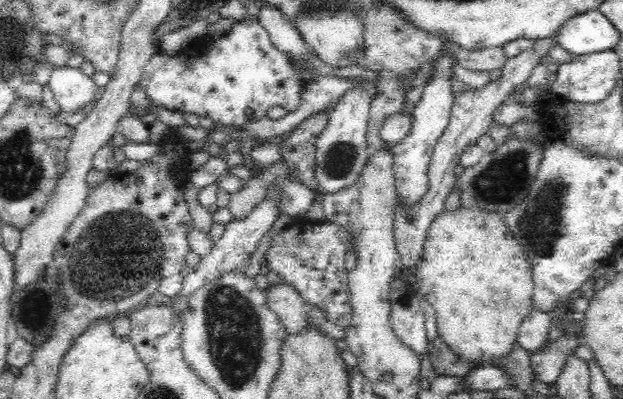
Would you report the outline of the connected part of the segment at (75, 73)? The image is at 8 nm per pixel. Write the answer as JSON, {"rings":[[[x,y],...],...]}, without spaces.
{"rings":[[[67,66],[54,67],[48,84],[57,104],[65,112],[75,112],[83,108],[94,99],[98,88],[93,77],[85,75],[80,68]]]}

